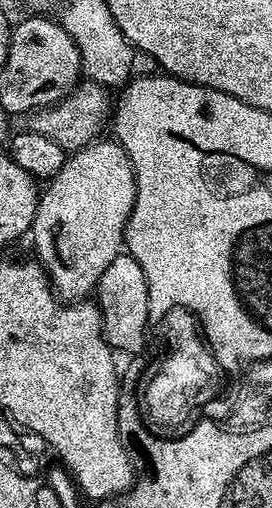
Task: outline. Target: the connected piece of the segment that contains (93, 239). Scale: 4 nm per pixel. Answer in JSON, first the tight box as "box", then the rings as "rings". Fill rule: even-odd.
{"box":[30,138,135,302],"rings":[[[99,138],[79,151],[72,151],[57,174],[46,181],[39,194],[39,205],[31,223],[30,239],[35,239],[38,263],[47,271],[56,296],[64,302],[86,300],[98,289],[101,274],[109,262],[125,248],[125,233],[135,205],[135,171],[129,154],[114,138]]]}

